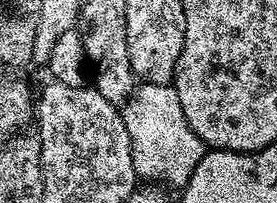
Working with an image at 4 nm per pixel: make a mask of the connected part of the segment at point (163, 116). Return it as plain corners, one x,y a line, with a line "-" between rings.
152,82
136,85
131,97
123,103
121,113
133,148
136,179
147,184
166,184
168,187
186,186
197,164
201,164
205,147
197,132
189,128
189,120
185,120
185,112
181,112
181,99
174,85
162,86

